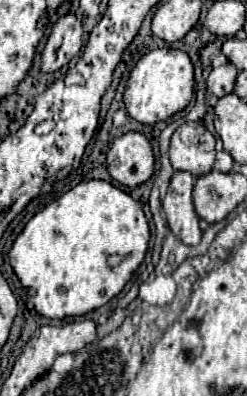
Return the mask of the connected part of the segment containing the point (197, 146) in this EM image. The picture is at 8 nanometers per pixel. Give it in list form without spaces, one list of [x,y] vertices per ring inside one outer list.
[[[184,122],[170,140],[170,164],[174,170],[188,170],[202,176],[212,170],[216,160],[214,136],[198,122]]]

